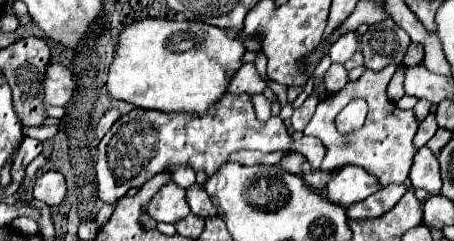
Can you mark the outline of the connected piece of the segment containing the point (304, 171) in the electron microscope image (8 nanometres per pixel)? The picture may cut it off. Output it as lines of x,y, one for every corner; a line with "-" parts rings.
304,163
298,177
302,177
302,181
312,189
312,191
322,191
326,187
326,183
330,181
330,175
334,171
322,171
322,169
312,169
310,163

